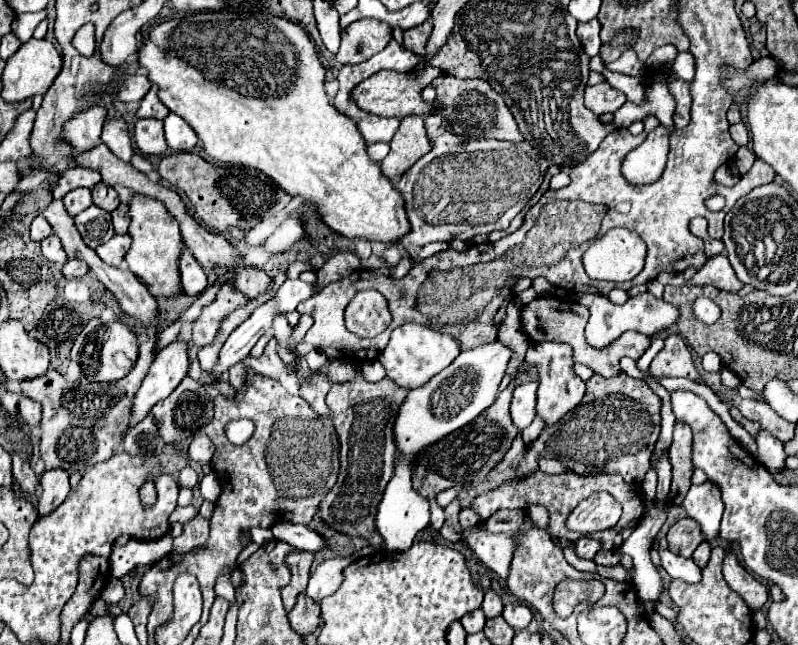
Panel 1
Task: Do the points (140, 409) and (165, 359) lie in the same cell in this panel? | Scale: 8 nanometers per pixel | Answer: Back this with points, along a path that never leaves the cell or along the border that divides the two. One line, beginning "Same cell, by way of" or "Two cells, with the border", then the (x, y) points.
Same cell, by way of (153, 381)

